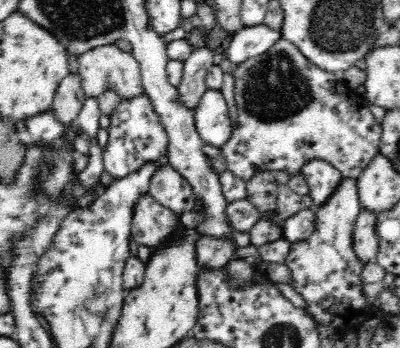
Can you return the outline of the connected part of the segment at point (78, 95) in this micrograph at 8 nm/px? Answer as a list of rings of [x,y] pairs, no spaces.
[[[67,74],[59,84],[50,112],[64,127],[74,124],[86,99],[78,74]]]

